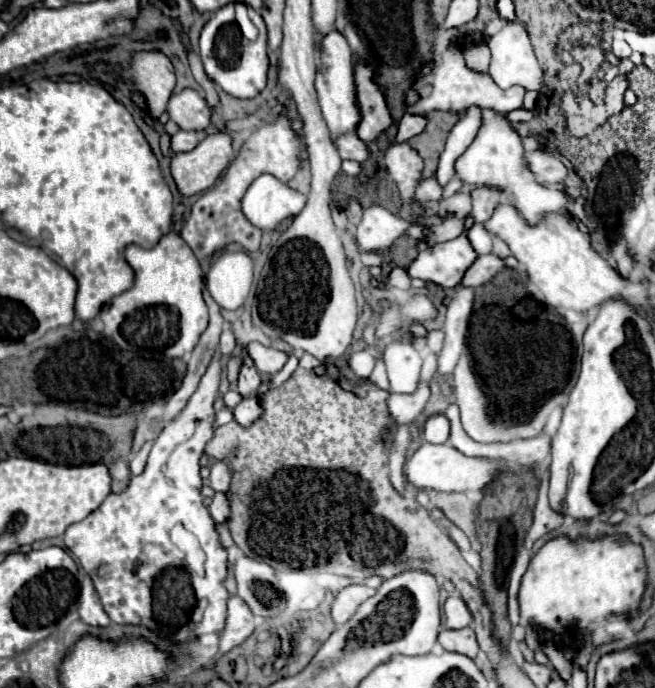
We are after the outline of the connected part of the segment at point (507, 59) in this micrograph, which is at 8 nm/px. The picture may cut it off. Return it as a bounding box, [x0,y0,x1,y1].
[487,21,543,91]

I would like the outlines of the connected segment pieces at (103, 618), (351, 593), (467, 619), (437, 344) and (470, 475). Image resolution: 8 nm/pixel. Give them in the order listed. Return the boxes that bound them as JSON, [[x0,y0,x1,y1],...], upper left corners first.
[[79,575,109,625],[331,585,373,625],[443,595,473,629],[425,329,443,353],[405,443,503,491]]

